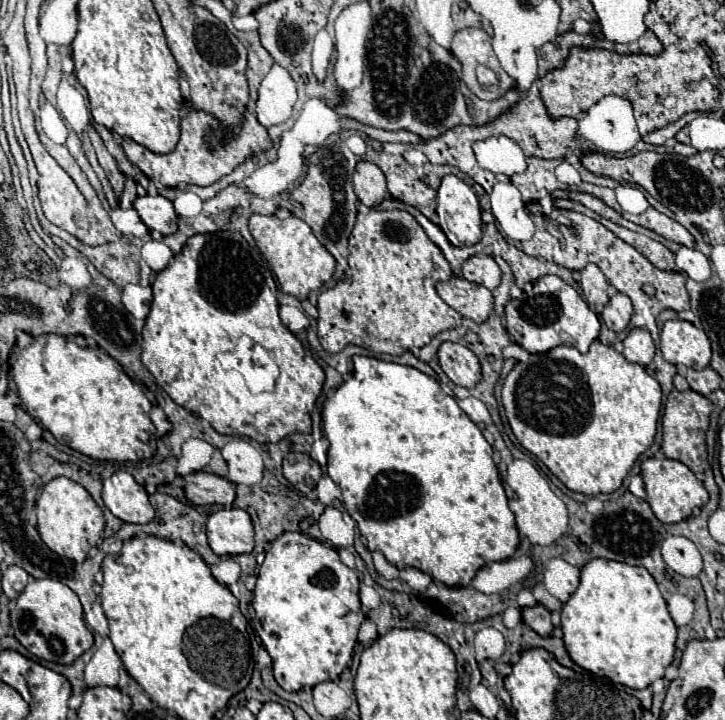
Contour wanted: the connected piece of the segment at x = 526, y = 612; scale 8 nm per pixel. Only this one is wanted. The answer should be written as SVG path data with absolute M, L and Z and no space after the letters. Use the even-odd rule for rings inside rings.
M534 605L534 607L524 607L522 609L522 621L532 627L538 635L546 637L552 633L554 625L550 619L550 611L544 605Z

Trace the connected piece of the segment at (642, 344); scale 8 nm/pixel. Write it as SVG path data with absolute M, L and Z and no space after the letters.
M632 329L622 343L624 343L626 361L638 363L638 365L644 365L644 367L648 363L652 363L656 347L654 347L652 337L644 329Z

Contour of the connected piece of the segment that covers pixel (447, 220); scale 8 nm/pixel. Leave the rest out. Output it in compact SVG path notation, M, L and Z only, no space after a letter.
M446 175L442 179L436 195L436 213L440 223L454 233L462 245L476 245L482 239L478 197L456 175Z

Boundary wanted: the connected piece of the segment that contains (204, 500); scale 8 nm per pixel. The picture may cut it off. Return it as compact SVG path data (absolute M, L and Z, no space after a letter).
M200 471L194 475L186 475L184 481L186 497L194 505L232 505L232 501L236 499L236 485L220 475Z

